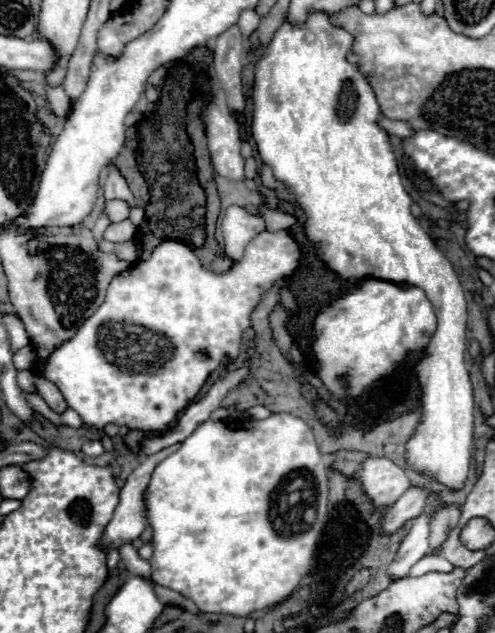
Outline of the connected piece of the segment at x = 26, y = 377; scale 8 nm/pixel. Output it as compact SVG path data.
M20 371L18 373L18 385L24 393L36 393L36 387L32 383L32 371Z

